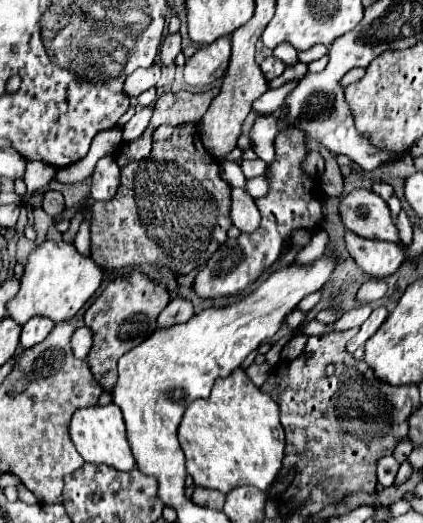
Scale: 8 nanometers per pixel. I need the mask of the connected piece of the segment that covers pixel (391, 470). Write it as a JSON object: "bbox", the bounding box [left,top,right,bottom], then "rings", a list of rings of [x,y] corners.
{"bbox":[377,456,399,488],"rings":[[[385,456],[379,460],[379,466],[377,466],[377,480],[383,488],[391,486],[395,476],[397,476],[397,470],[399,470],[399,462],[393,458],[393,456]]]}

